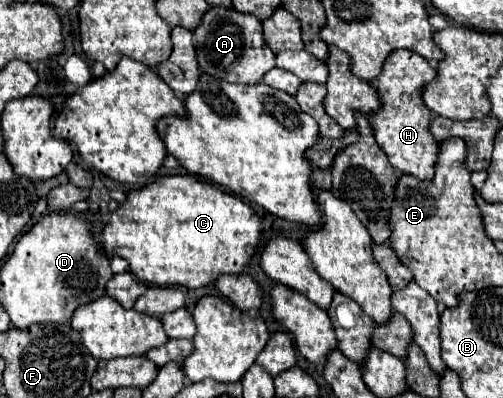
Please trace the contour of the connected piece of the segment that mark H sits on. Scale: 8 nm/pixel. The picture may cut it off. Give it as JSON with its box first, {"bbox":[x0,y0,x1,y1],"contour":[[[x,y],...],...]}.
{"bbox":[367,50,437,180],"contour":[[[395,50],[387,56],[387,62],[383,64],[379,76],[371,80],[381,100],[379,110],[367,114],[373,136],[397,172],[411,174],[419,180],[431,180],[435,172],[433,166],[437,162],[437,140],[431,136],[427,124],[431,122],[431,112],[421,100],[423,86],[429,84],[433,78],[435,68],[419,54],[409,50]]]}

